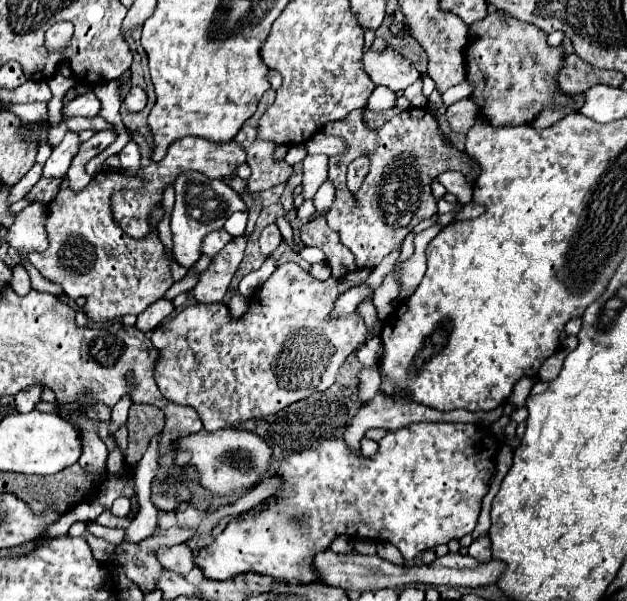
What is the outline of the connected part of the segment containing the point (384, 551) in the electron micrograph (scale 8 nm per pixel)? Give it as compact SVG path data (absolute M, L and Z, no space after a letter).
M377 543L377 555L391 561L391 563L397 563L397 565L403 565L403 557L401 553L391 545L391 543Z

